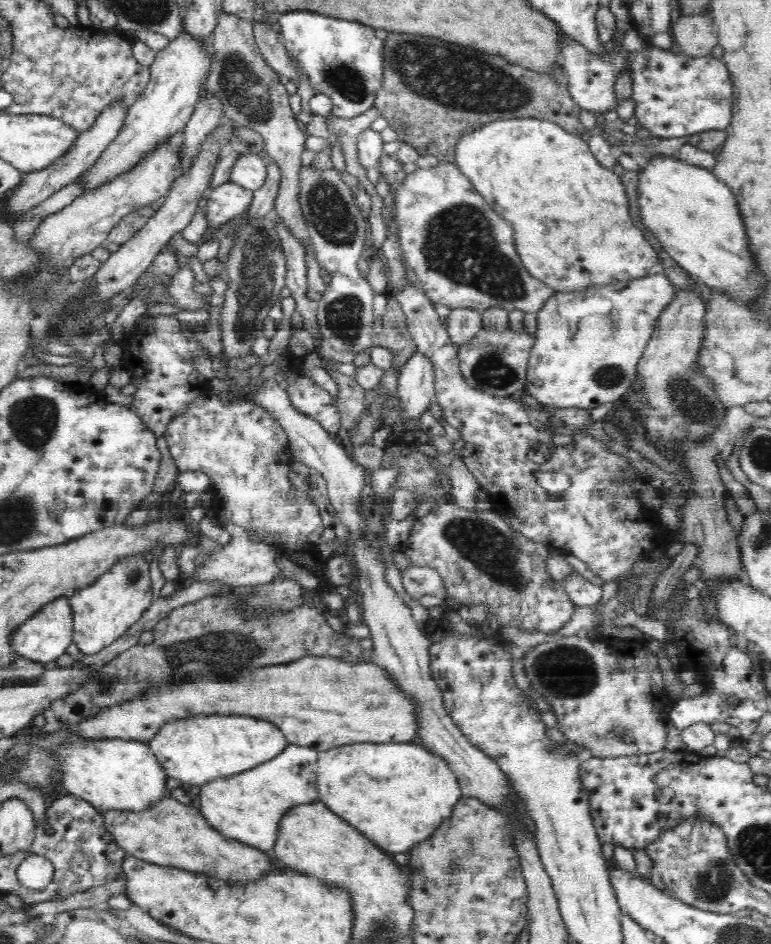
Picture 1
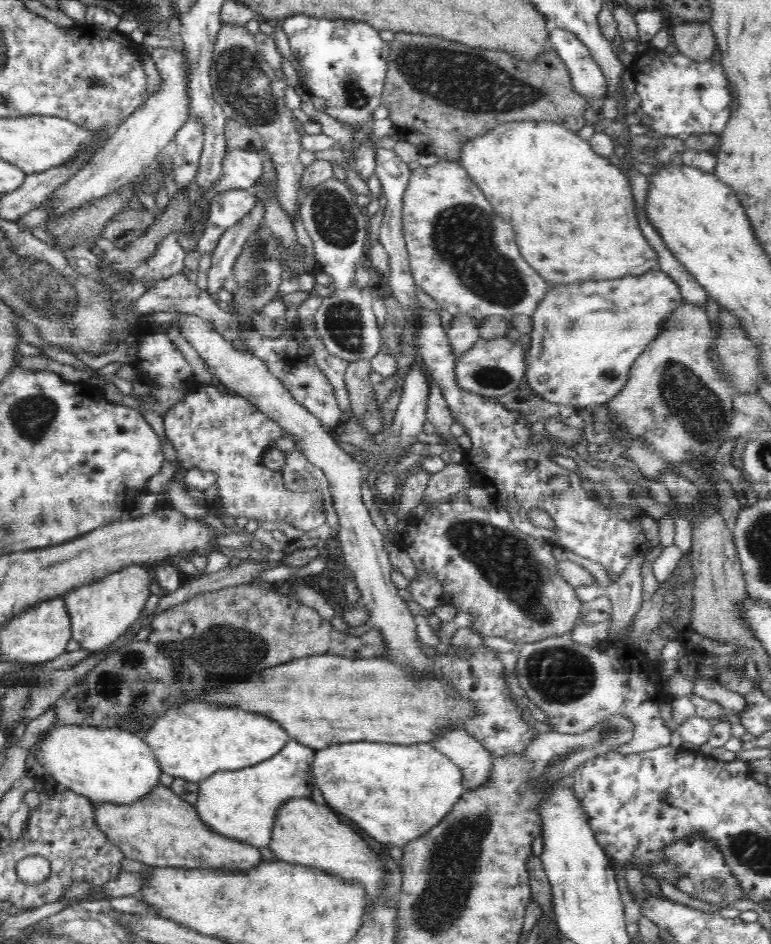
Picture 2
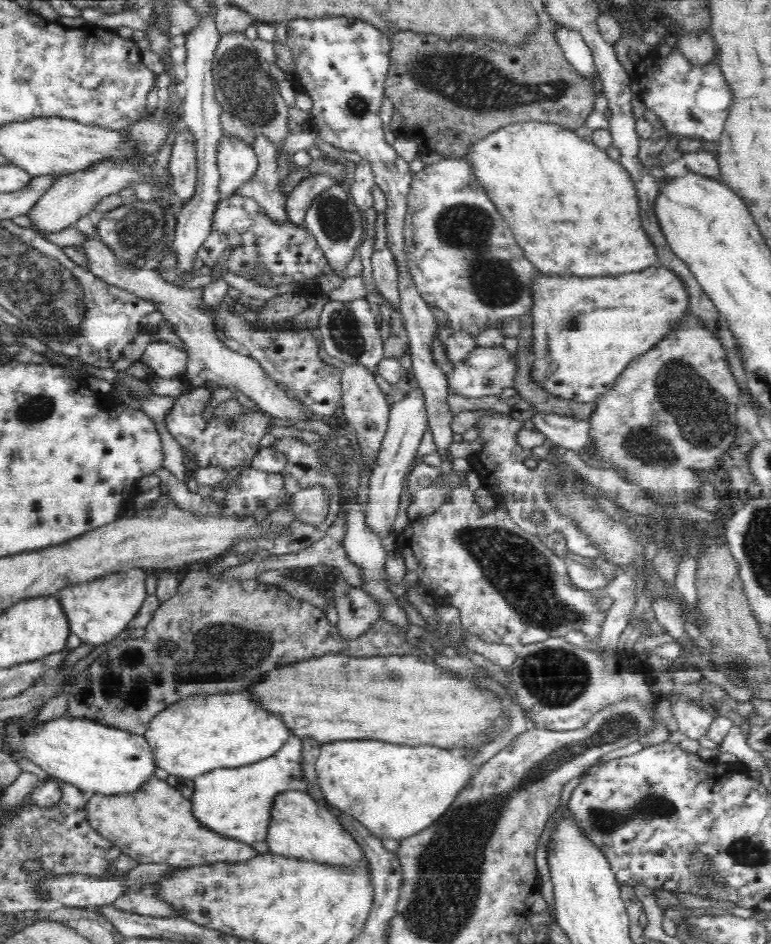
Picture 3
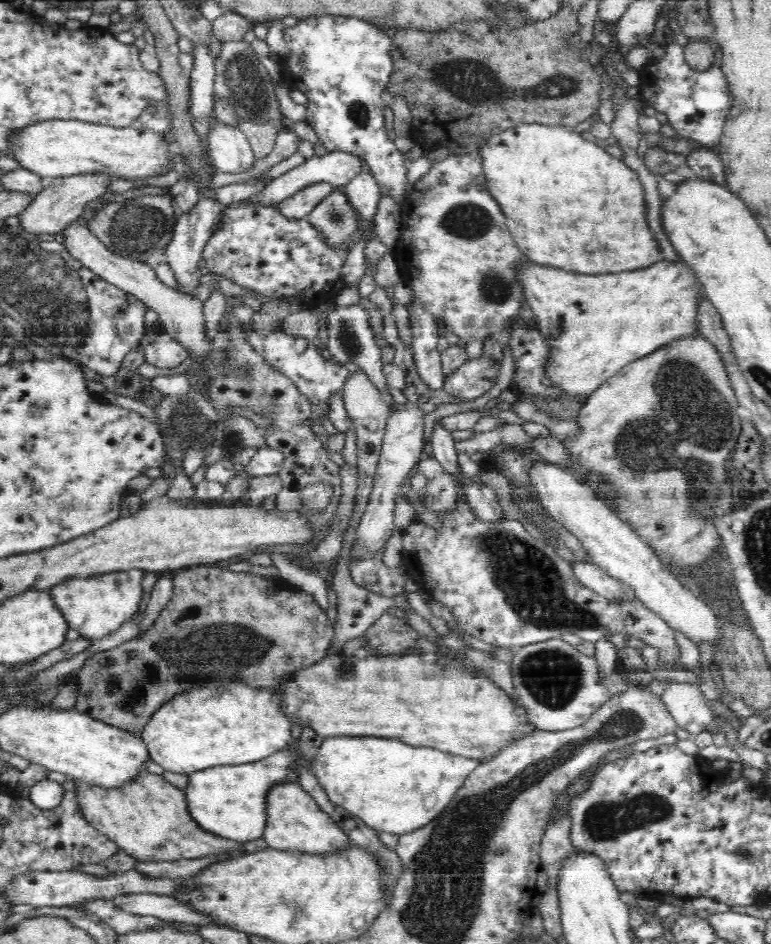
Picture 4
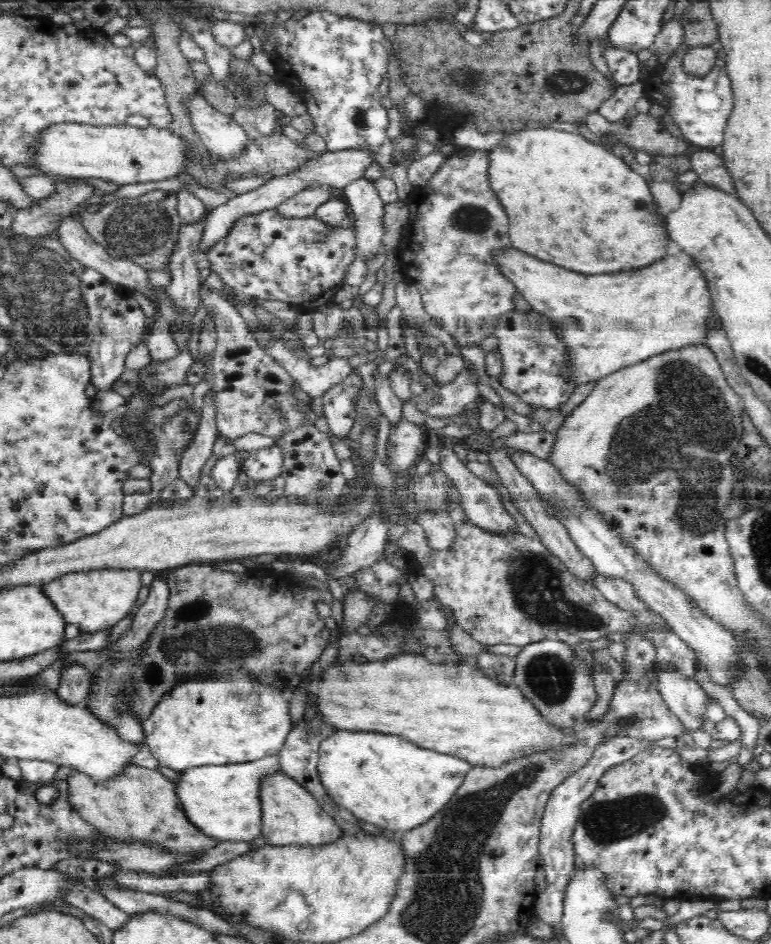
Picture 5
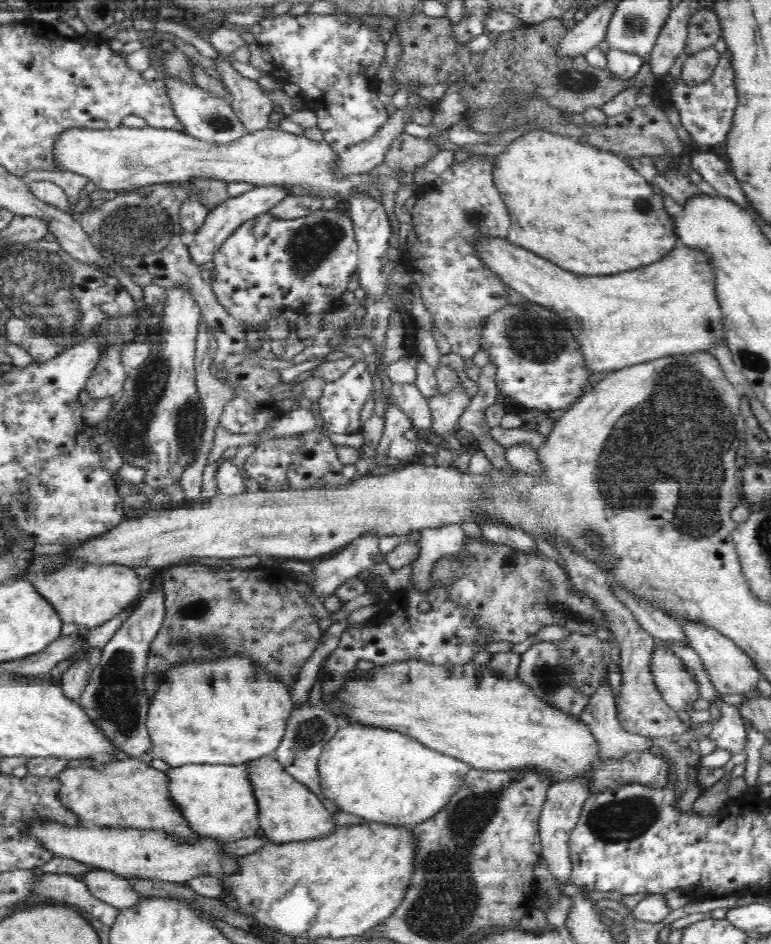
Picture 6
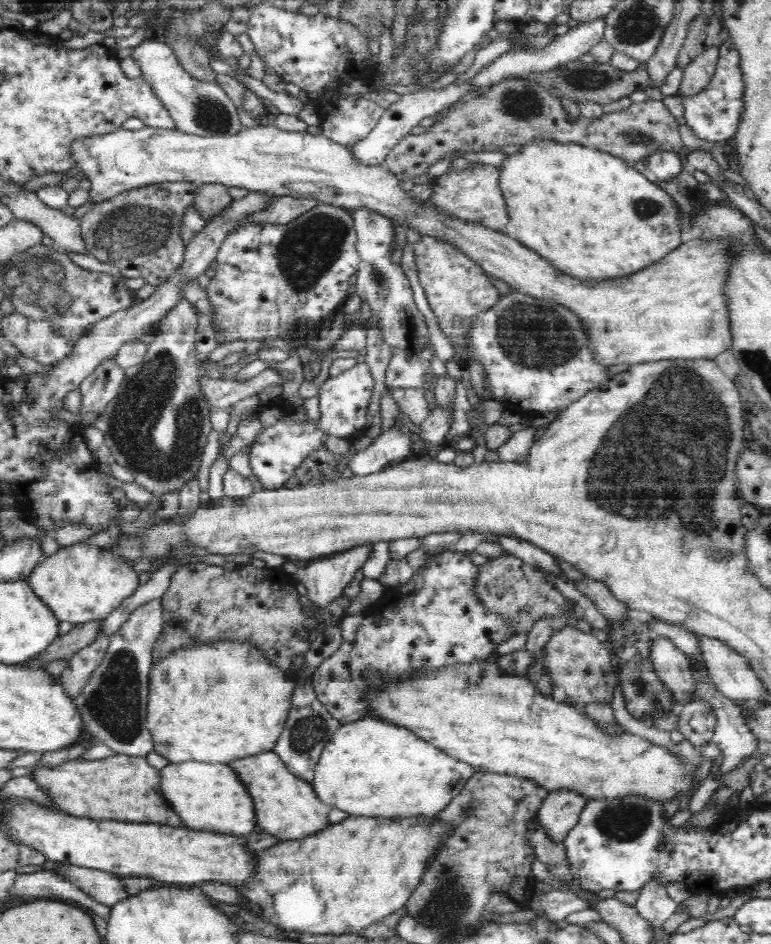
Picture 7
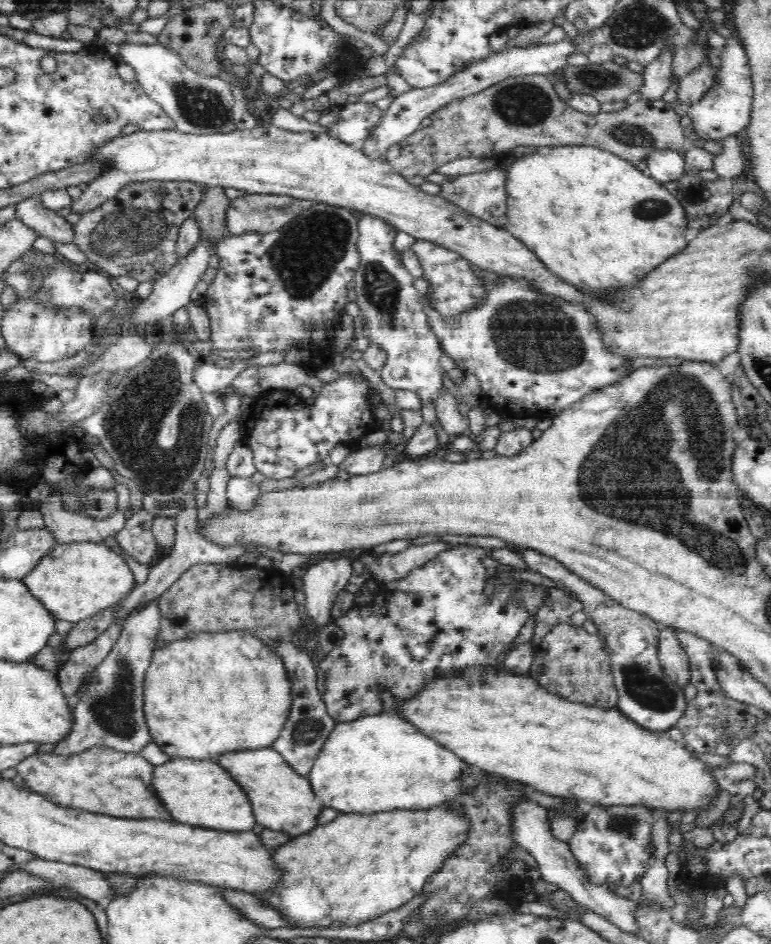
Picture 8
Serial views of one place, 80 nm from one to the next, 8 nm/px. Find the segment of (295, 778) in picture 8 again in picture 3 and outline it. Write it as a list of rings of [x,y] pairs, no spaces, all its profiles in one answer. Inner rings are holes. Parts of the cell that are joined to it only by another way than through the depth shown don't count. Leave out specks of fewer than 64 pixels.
[[[284,790],[276,796],[271,810],[267,844],[269,853],[282,857],[296,857],[306,861],[318,861],[326,865],[366,866],[371,873],[364,850],[356,843],[340,821],[326,807],[320,806],[307,792]]]

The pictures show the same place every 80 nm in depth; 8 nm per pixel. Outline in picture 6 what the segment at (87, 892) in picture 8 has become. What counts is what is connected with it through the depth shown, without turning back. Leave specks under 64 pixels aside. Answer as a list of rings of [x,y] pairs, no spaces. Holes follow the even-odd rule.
[[[110,871],[90,872],[82,878],[82,881],[88,885],[89,892],[92,892],[97,900],[102,900],[117,910],[134,906],[144,898],[134,890],[128,878],[120,877]]]

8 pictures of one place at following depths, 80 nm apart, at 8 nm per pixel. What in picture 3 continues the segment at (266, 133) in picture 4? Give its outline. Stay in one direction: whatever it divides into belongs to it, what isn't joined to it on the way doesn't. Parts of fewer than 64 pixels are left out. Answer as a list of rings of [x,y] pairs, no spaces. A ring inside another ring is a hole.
[[[257,130],[250,146],[259,161],[256,174],[232,193],[253,198],[274,222],[289,220],[286,213],[286,196],[280,193],[280,175],[277,171],[278,149]]]

